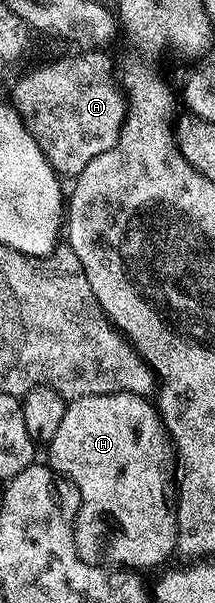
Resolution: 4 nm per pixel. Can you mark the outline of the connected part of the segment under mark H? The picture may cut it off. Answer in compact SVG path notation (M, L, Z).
M106 394L105 396L81 396L68 401L67 411L57 428L57 436L49 443L51 459L49 465L56 475L68 478L73 485L79 489L83 500L82 514L87 518L100 518L103 522L85 522L81 527L77 526L75 531L76 539L87 541L91 550L96 550L104 563L112 562L115 566L127 566L123 568L139 568L135 566L159 566L162 567L167 557L177 550L177 520L175 519L175 498L173 497L173 483L175 481L175 451L171 445L171 439L167 436L167 429L159 419L159 413L154 405L147 403L148 399L142 394Z

